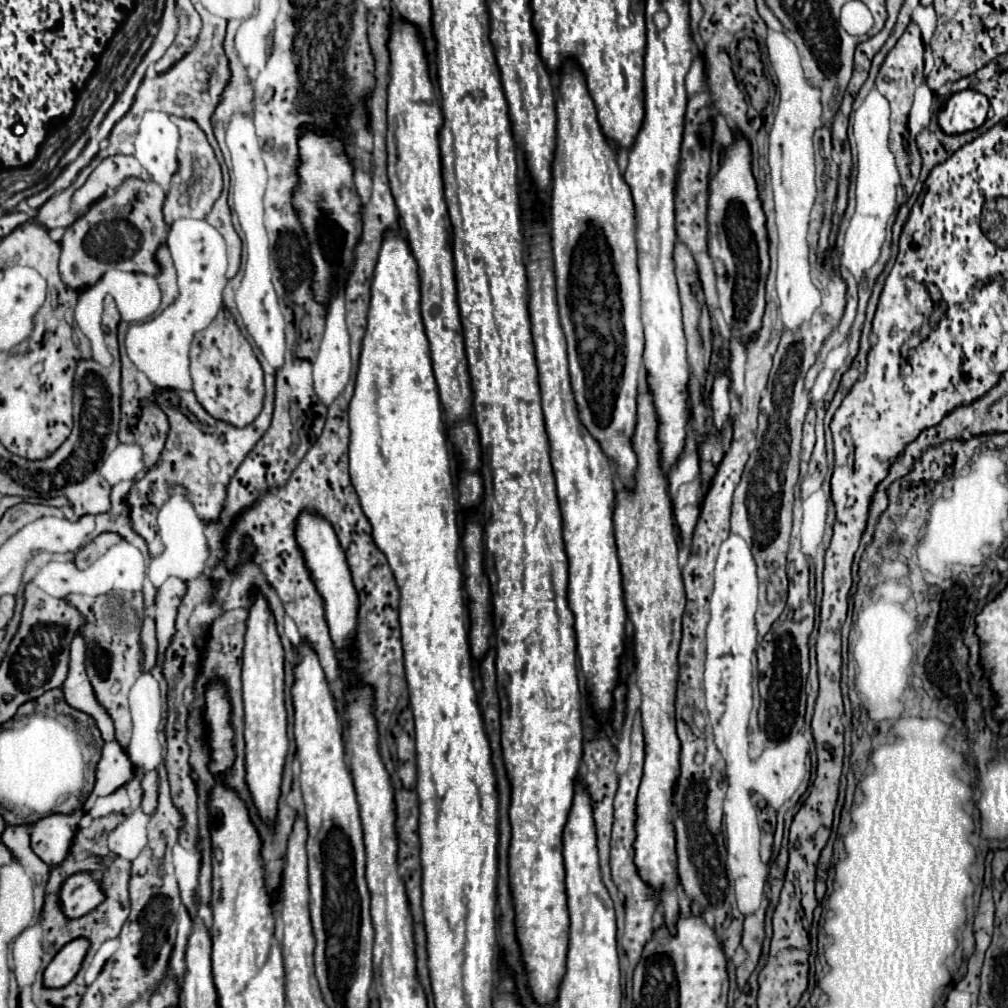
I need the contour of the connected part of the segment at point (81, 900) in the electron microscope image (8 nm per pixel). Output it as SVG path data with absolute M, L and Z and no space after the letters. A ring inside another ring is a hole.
M77 872L67 878L59 898L65 916L79 918L101 904L101 900L105 900L105 892L101 890L101 882L95 880L91 872Z

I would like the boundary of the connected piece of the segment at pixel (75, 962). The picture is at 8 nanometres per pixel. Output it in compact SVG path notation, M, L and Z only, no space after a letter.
M81 938L65 944L45 970L45 980L43 980L45 986L61 988L61 986L69 984L75 978L75 974L79 972L81 962L87 954L87 948L89 948L89 940L81 940Z

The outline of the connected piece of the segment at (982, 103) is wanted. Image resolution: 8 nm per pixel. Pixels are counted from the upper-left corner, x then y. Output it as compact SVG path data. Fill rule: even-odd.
M961 90L953 94L939 112L939 126L945 134L963 134L979 128L989 110L989 100L977 90Z

